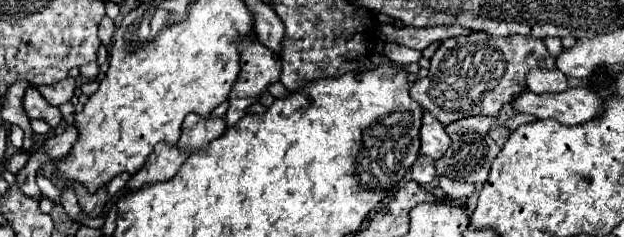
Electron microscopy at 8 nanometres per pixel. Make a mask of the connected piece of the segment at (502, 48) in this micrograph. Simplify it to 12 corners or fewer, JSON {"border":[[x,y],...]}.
{"border":[[445,39],[411,97],[443,125],[495,115],[555,69],[545,43]]}

